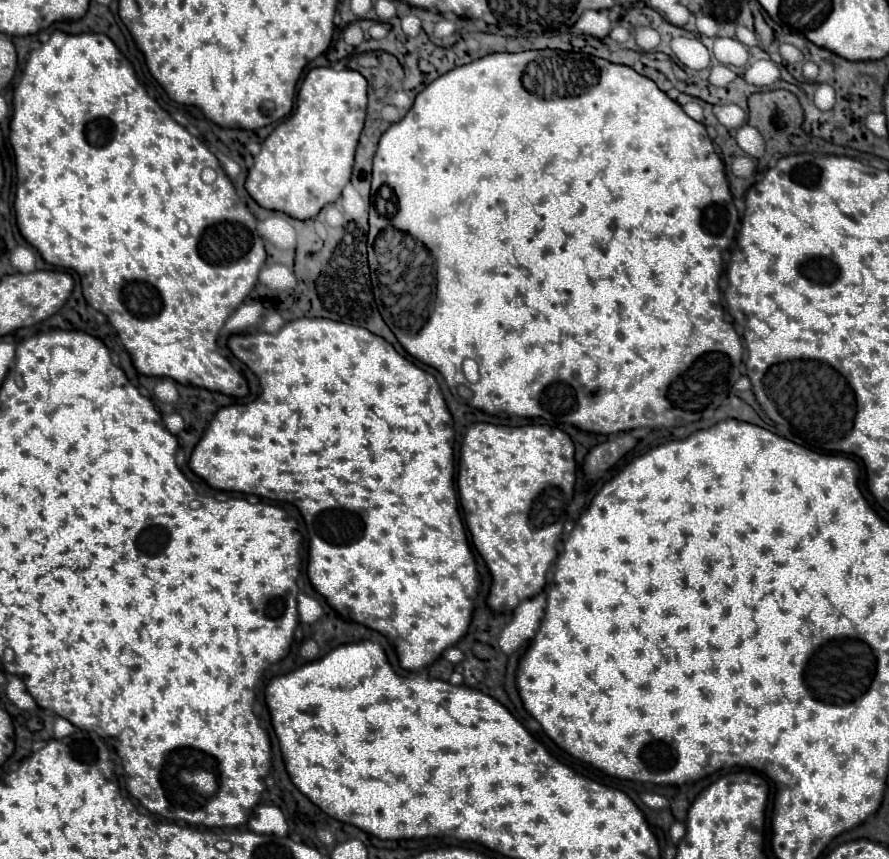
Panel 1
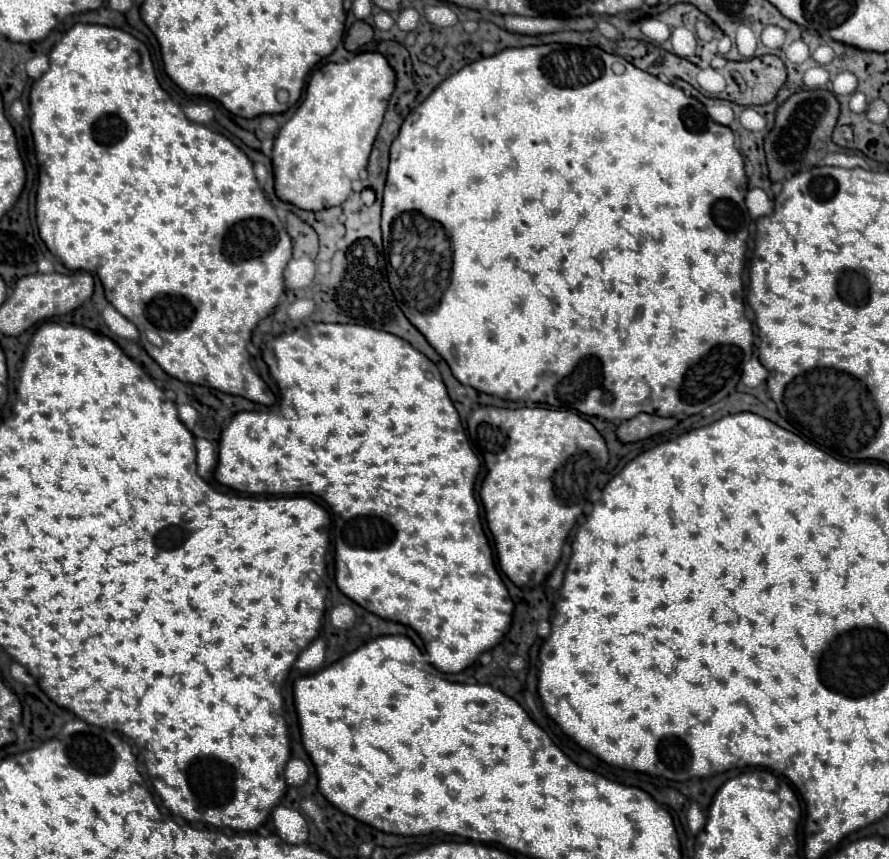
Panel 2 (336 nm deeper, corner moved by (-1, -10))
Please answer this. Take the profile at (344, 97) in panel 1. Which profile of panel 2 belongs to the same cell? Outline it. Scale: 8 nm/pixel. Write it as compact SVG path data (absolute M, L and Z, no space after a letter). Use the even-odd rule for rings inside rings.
M360 52L342 64L328 62L318 68L306 86L304 102L274 140L272 164L278 198L304 210L340 206L352 192L352 180L368 164L394 88L396 74L380 52Z

